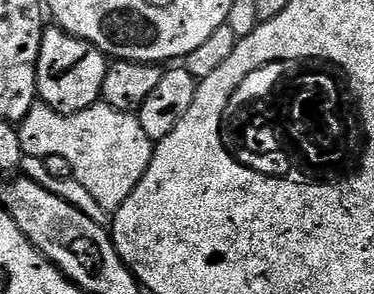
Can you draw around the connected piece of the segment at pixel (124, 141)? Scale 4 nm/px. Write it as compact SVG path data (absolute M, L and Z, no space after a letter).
M37 104L23 117L23 121L18 123L18 127L21 148L28 159L42 160L49 156L61 156L69 160L74 181L79 181L84 192L101 209L108 212L118 210L121 204L125 204L125 200L129 200L133 188L137 188L151 163L153 140L145 136L145 128L141 128L138 117L115 110L106 104L96 104L76 114L58 114L53 108Z

